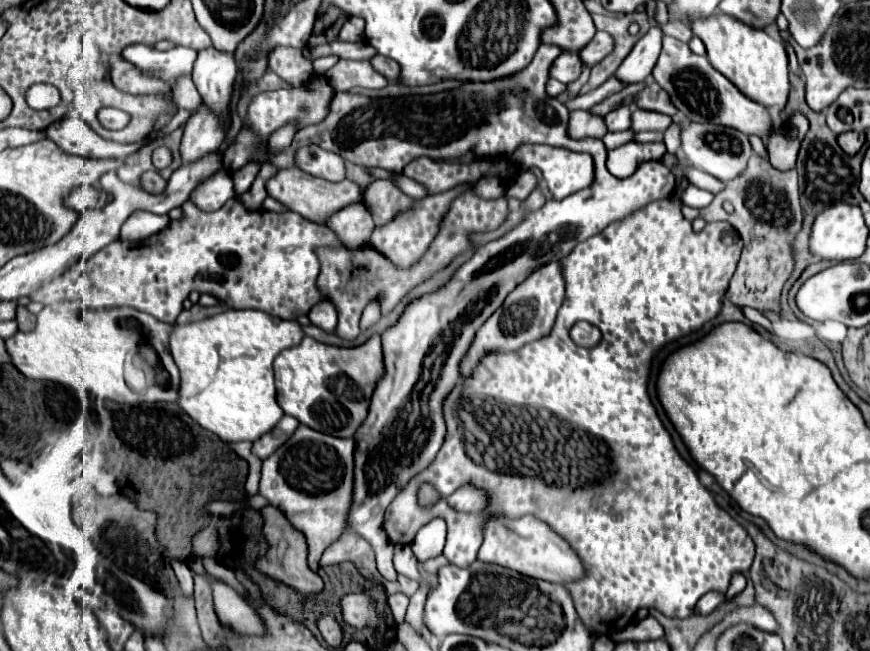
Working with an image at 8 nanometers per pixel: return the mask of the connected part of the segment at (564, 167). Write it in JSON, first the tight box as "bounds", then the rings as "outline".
{"bounds":[524,145,594,201],"outline":[[[524,145],[524,147],[544,147],[544,181],[552,197],[558,201],[588,187],[594,179],[594,165],[588,153],[574,153],[564,147],[548,147],[548,145]]]}

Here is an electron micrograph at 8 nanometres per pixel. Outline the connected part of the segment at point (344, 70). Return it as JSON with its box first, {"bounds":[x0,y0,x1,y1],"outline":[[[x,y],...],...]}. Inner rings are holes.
{"bounds":[328,59,388,91],"outline":[[[340,59],[328,73],[328,81],[336,91],[350,91],[352,87],[366,87],[366,89],[382,89],[388,85],[386,77],[380,75],[372,63],[368,61],[352,61]]]}

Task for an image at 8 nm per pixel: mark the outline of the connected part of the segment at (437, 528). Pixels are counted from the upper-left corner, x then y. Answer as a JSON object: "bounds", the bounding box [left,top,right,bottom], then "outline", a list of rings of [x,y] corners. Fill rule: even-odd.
{"bounds":[412,519,446,561],"outline":[[[432,519],[428,525],[424,525],[414,541],[412,541],[412,551],[418,561],[432,559],[442,553],[446,541],[446,521],[444,519]]]}

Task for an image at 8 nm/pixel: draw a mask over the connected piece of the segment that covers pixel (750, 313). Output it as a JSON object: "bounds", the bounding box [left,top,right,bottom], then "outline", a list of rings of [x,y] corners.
{"bounds":[744,307,774,333],"outline":[[[744,307],[744,313],[746,313],[746,317],[752,321],[752,323],[756,323],[756,325],[762,325],[766,331],[770,331],[770,333],[774,333],[774,329],[772,329],[772,323],[760,313],[760,311],[756,311],[756,309],[752,309],[752,307]]]}

